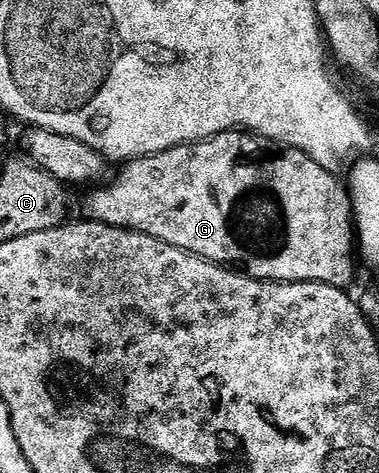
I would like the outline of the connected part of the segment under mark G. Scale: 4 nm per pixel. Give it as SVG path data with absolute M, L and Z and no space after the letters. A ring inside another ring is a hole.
M240 133L217 135L215 139L206 139L202 143L185 143L183 147L175 147L157 155L149 155L146 159L129 162L125 166L128 168L113 181L109 191L96 191L89 197L88 215L92 218L89 220L125 233L146 235L166 244L167 247L177 247L178 250L196 255L208 263L216 263L219 267L241 272L252 279L261 279L264 283L321 283L330 287L351 288L352 278L356 275L357 256L354 254L354 220L350 210L350 193L345 184L341 180L339 183L333 172L322 169L322 165L318 165L318 161L314 161L309 155L280 153L284 155L278 156L277 159L247 163L244 160L244 139L245 136Z

